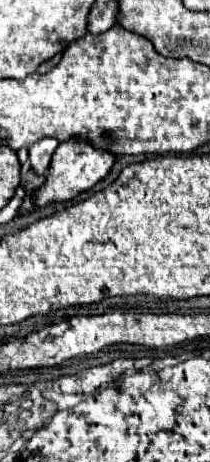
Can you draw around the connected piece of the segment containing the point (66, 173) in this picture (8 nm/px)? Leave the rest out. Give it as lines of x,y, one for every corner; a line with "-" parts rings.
78,140
62,142
52,156
46,182
38,190
34,190
34,196
32,194
24,196
24,200
20,204
20,214
28,214
34,208
44,208
52,202
74,200
78,194
90,190
96,182
100,182
110,172
114,158
116,158
114,154
108,154
106,150
98,150
98,148
90,146
88,142
78,142

